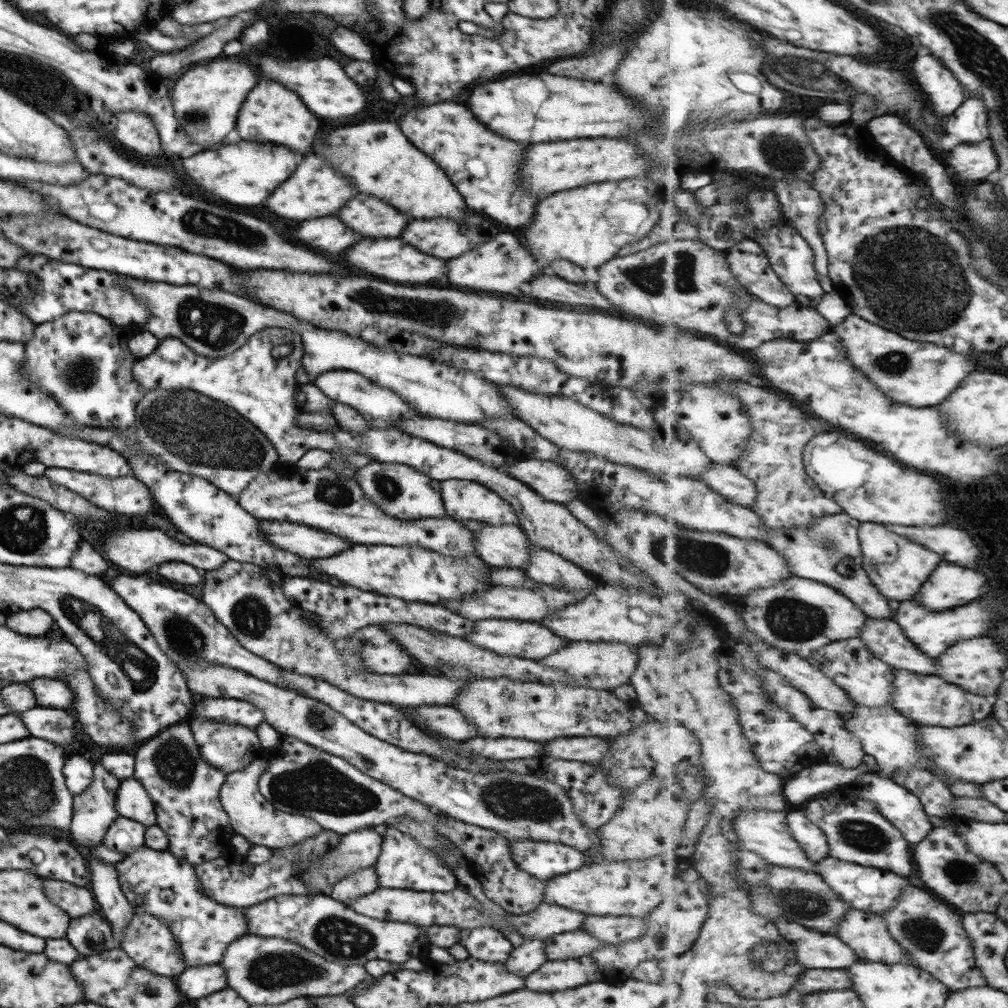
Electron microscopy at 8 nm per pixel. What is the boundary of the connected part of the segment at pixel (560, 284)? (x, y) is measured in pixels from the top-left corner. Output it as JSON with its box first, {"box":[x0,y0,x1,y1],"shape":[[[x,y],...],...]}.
{"box":[525,276,609,308],"shape":[[[537,276],[533,282],[527,282],[525,296],[547,302],[563,302],[563,304],[583,304],[595,308],[607,308],[609,302],[595,292],[591,286],[577,286],[565,282],[557,276]]]}

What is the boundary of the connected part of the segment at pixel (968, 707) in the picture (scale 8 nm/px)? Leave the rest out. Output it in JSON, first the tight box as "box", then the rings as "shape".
{"box":[892,669,994,728],"shape":[[[895,669],[895,693],[892,696],[892,706],[921,725],[947,728],[970,725],[977,720],[992,718],[994,709],[992,699],[985,695],[973,694],[939,675],[917,674],[910,670]]]}

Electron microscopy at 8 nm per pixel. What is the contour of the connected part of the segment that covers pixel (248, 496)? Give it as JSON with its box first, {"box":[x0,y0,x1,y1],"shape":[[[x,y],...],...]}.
{"box":[235,467,475,558],"shape":[[[293,467],[290,473],[291,476],[293,474],[297,474],[297,476],[281,478],[273,470],[260,472],[255,478],[251,479],[243,492],[235,496],[237,504],[247,514],[258,520],[303,524],[303,526],[309,526],[309,528],[319,528],[319,530],[331,532],[335,536],[347,538],[349,542],[355,542],[355,544],[387,544],[387,546],[405,546],[405,544],[409,544],[409,546],[429,548],[433,552],[438,552],[451,558],[455,558],[455,556],[473,556],[475,554],[474,534],[461,525],[459,520],[445,516],[441,518],[422,518],[416,521],[402,521],[398,518],[385,516],[382,510],[377,510],[378,506],[373,506],[373,502],[369,502],[369,498],[363,496],[363,491],[355,480],[351,480],[347,476],[341,476],[335,470],[329,470],[327,467],[319,470],[304,470]]]}

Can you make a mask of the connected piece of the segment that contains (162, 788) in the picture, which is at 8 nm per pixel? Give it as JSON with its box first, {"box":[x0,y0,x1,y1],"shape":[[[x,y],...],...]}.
{"box":[131,721,233,866],"shape":[[[187,721],[169,725],[145,740],[133,751],[133,758],[131,778],[141,783],[153,802],[155,825],[167,835],[167,850],[177,860],[193,866],[224,854],[224,839],[233,834],[218,800],[226,775],[201,758]]]}

